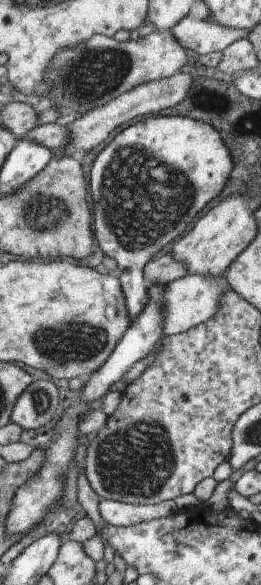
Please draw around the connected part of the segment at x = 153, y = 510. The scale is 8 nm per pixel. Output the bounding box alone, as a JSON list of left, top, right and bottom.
[98,498,176,527]

